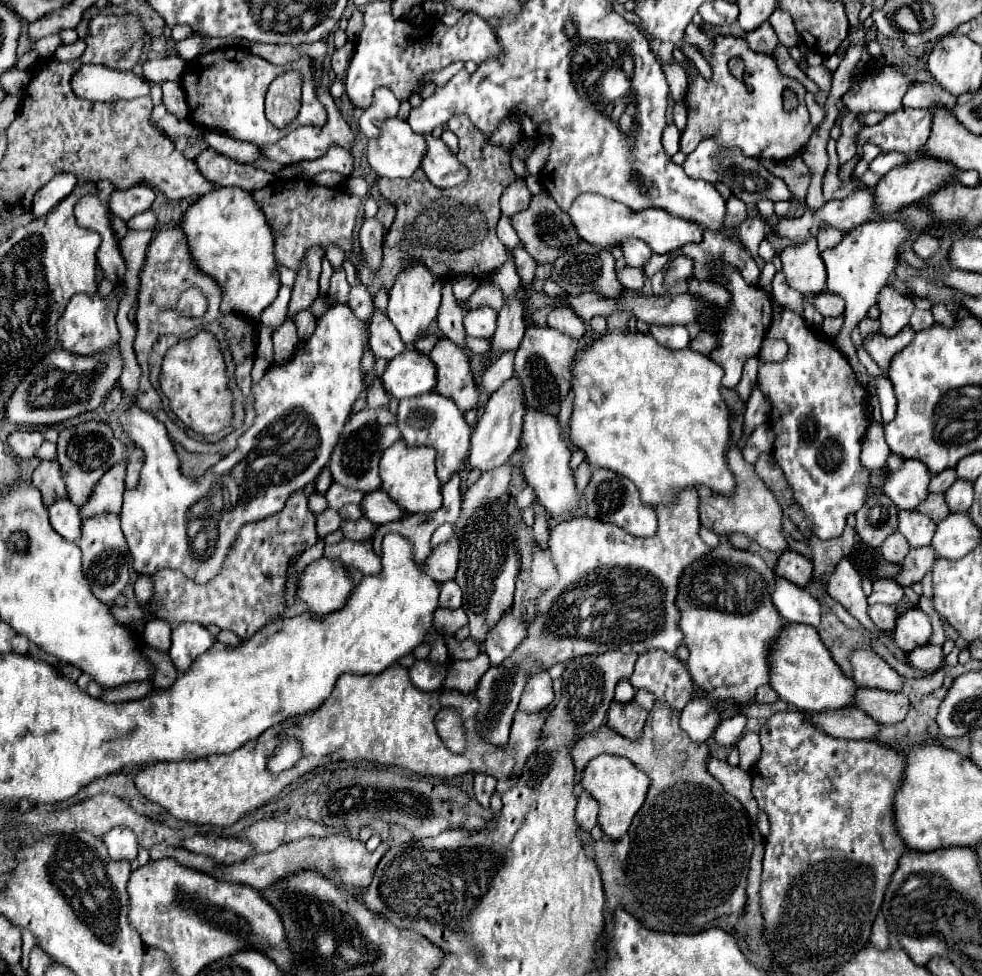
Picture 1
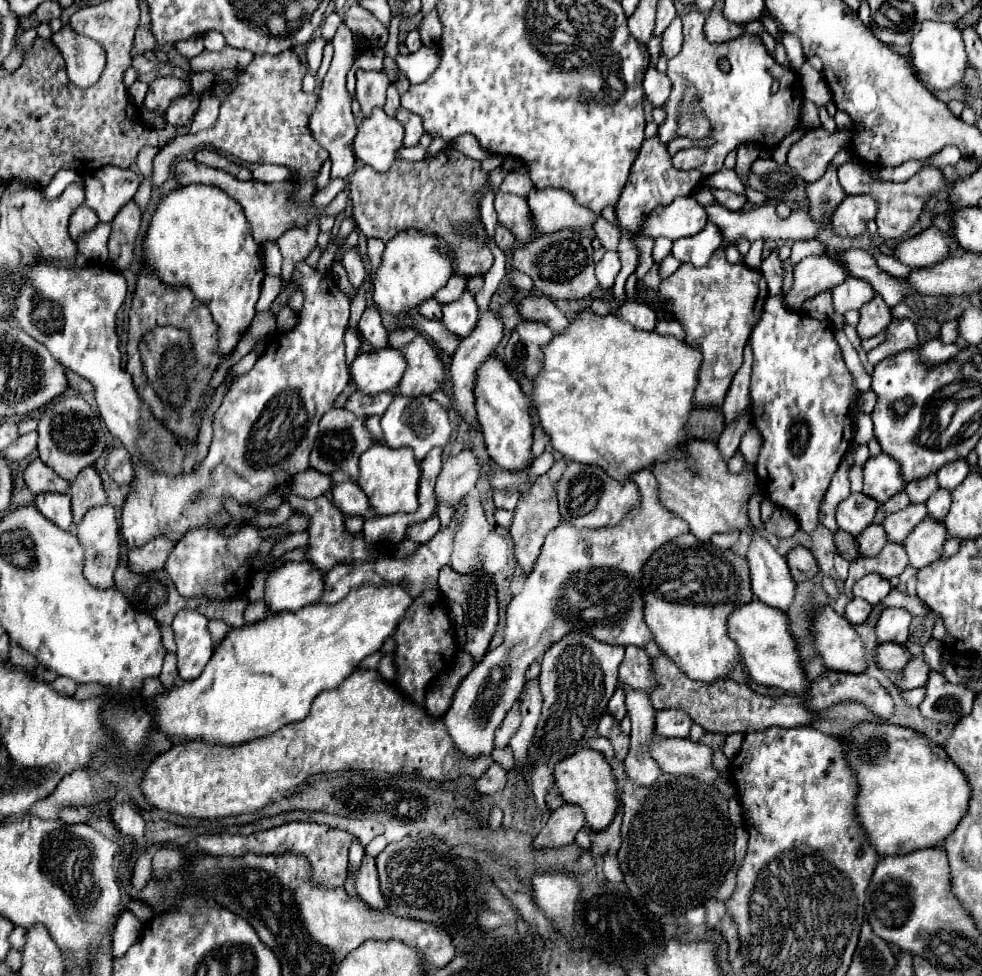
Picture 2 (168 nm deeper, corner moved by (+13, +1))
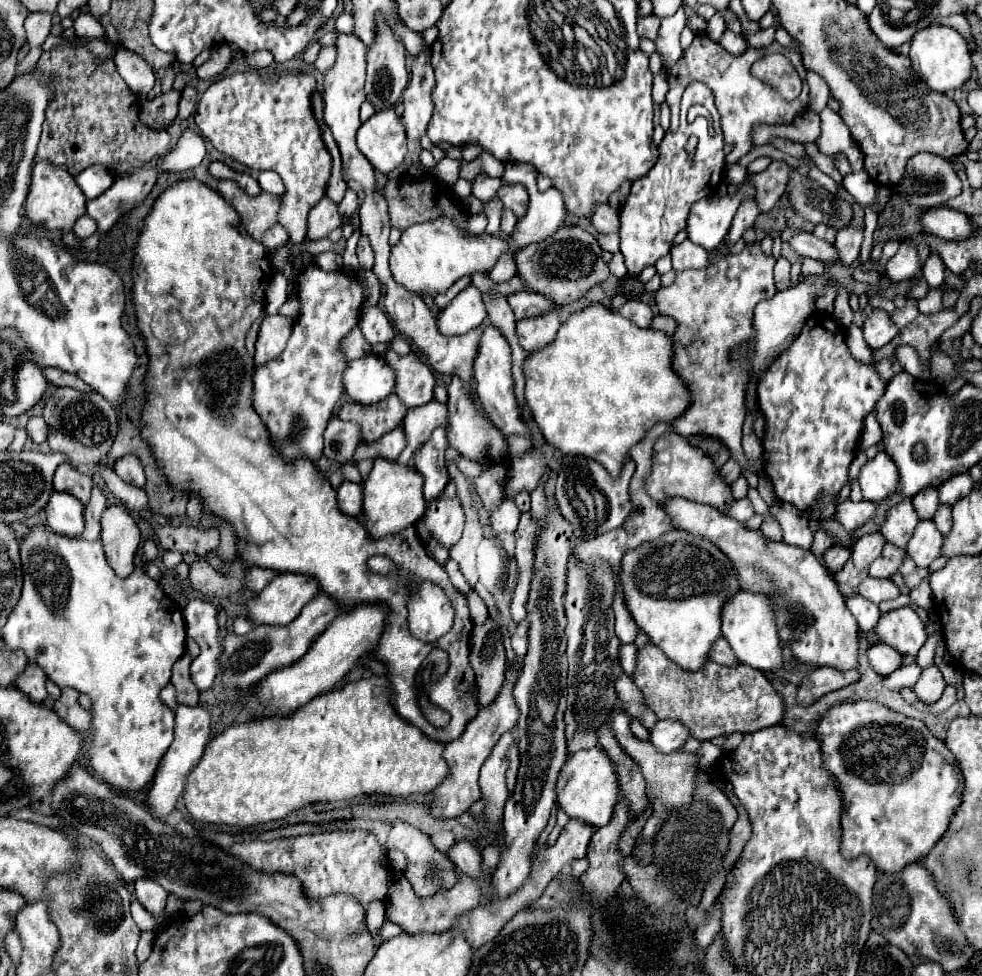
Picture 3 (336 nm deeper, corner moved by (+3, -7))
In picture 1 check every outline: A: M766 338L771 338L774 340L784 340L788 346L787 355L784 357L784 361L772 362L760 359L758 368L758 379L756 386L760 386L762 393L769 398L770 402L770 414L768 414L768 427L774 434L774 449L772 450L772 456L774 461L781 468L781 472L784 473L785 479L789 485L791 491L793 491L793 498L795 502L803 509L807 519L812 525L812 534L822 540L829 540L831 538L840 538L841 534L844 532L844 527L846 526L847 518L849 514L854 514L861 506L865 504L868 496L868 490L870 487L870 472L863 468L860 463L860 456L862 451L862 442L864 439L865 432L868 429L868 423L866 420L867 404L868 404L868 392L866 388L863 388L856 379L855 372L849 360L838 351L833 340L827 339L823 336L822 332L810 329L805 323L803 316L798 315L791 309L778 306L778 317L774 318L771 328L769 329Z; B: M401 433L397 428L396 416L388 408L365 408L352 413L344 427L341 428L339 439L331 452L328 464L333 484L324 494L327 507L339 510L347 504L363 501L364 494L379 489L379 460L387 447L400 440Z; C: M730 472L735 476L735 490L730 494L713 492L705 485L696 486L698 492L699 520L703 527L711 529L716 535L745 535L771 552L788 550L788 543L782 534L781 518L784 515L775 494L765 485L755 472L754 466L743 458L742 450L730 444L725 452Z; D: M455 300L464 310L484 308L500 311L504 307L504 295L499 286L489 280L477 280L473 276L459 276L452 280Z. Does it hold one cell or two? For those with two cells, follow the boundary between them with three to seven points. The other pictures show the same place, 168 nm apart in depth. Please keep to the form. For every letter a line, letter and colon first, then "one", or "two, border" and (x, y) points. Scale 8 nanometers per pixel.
A: one
B: two, border (334, 482), (357, 489), (363, 494)
C: one
D: two, border (481, 281), (471, 296), (460, 304)

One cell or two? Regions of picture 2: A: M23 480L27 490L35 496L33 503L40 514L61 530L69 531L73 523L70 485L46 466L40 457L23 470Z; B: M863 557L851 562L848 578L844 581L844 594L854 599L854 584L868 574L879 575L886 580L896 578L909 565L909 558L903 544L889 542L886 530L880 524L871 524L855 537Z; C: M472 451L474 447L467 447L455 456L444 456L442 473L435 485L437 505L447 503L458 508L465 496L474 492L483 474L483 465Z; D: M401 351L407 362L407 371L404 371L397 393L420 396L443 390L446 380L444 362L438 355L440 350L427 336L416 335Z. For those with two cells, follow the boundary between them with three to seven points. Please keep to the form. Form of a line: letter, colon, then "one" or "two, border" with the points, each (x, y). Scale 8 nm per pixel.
A: two, border (68, 493), (46, 491), (35, 497)
B: two, border (889, 543), (877, 555), (863, 557)
C: one
D: one

